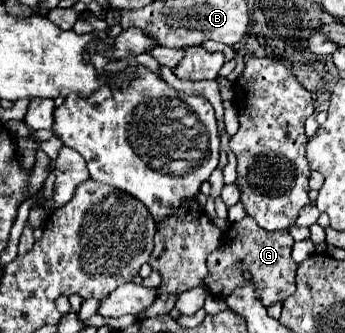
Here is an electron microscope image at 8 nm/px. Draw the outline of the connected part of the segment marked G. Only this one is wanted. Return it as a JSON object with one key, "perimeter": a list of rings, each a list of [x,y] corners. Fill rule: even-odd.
{"perimeter":[[[243,217],[233,223],[221,237],[219,247],[209,255],[207,267],[209,275],[205,279],[205,287],[215,297],[225,297],[233,287],[239,285],[241,271],[249,271],[253,275],[253,285],[259,291],[261,303],[267,307],[275,303],[283,303],[295,291],[295,269],[297,263],[291,259],[293,237],[289,231],[265,231],[251,217]]]}

